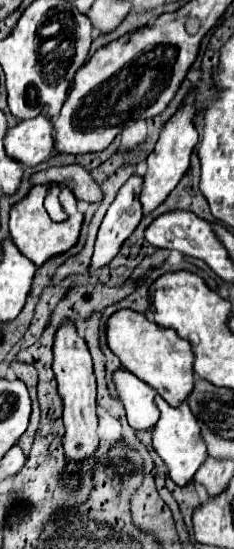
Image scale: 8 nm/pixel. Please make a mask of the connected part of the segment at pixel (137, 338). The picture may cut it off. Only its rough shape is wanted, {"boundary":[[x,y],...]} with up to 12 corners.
{"boundary":[[122,309],[108,345],[130,373],[180,407],[196,383],[176,331]]}

